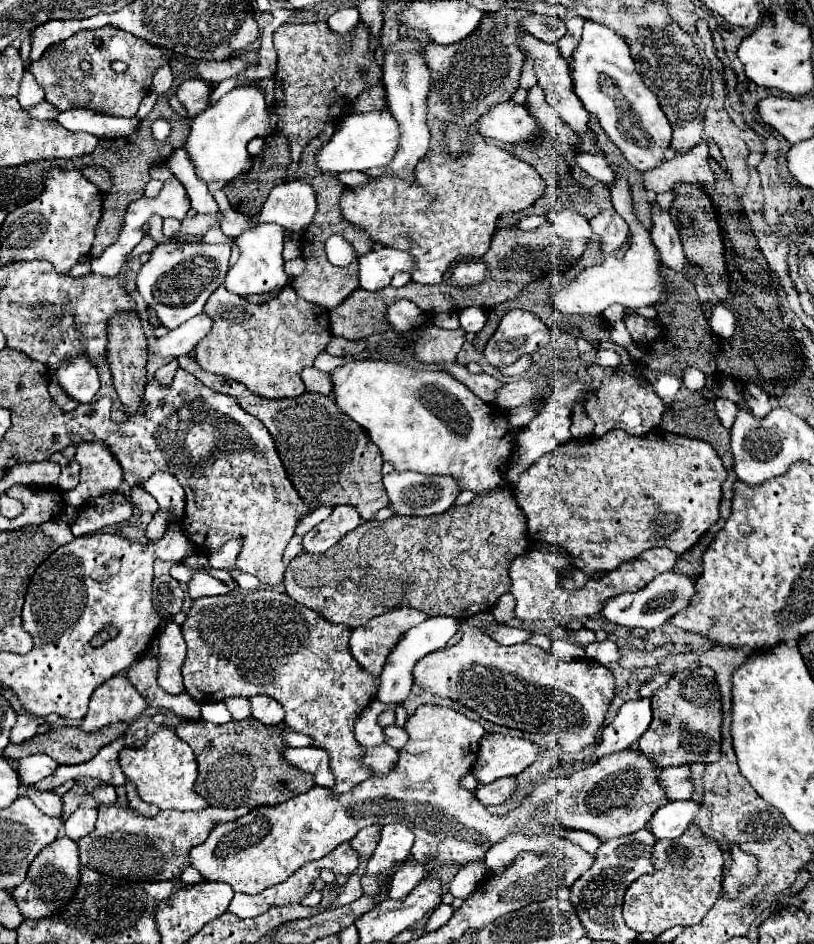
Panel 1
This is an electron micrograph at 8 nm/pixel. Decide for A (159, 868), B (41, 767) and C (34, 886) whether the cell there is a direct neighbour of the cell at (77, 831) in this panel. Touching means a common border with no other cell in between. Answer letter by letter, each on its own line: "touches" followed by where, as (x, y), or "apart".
A: touches (92, 828)
B: apart
C: touches (69, 837)

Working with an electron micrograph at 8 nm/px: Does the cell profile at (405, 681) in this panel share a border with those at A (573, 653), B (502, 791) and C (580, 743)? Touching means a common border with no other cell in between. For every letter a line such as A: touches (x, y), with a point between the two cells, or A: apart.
A: apart
B: apart
C: touches (421, 658)

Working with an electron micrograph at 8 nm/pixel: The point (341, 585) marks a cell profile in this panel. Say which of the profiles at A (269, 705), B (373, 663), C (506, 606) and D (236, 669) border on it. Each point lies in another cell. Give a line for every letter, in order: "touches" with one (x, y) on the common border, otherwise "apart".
A: apart
B: touches (391, 610)
C: touches (497, 599)
D: touches (317, 612)

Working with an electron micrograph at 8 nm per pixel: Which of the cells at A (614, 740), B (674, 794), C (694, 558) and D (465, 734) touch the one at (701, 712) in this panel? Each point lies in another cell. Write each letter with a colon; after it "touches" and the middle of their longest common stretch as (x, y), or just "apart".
A: touches (649, 723)
B: touches (674, 765)
C: apart
D: touches (646, 758)

